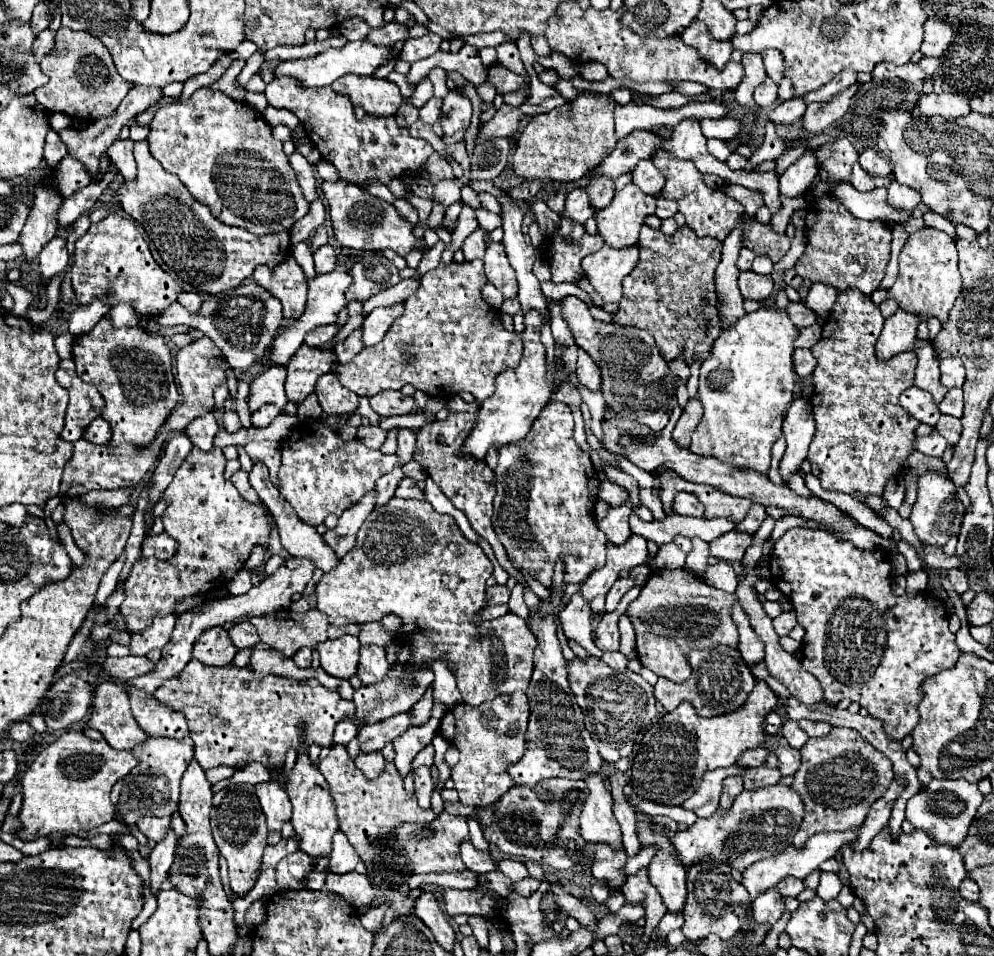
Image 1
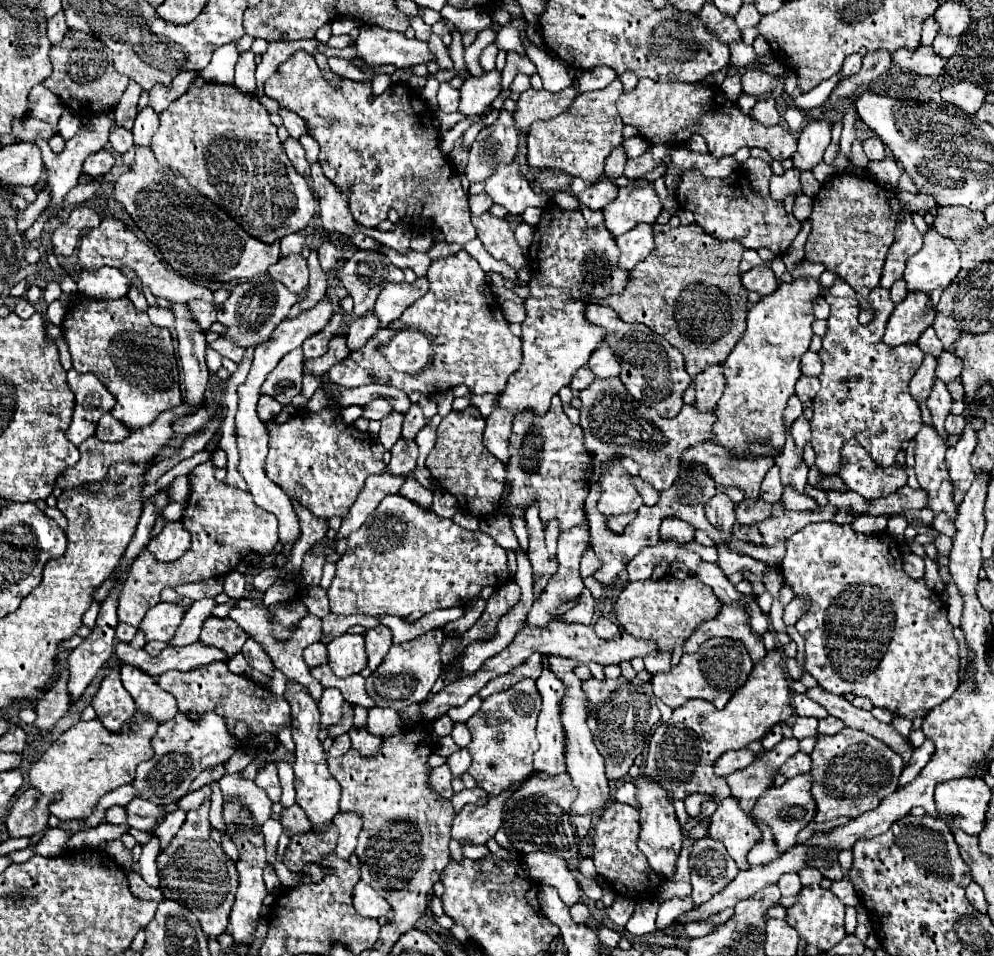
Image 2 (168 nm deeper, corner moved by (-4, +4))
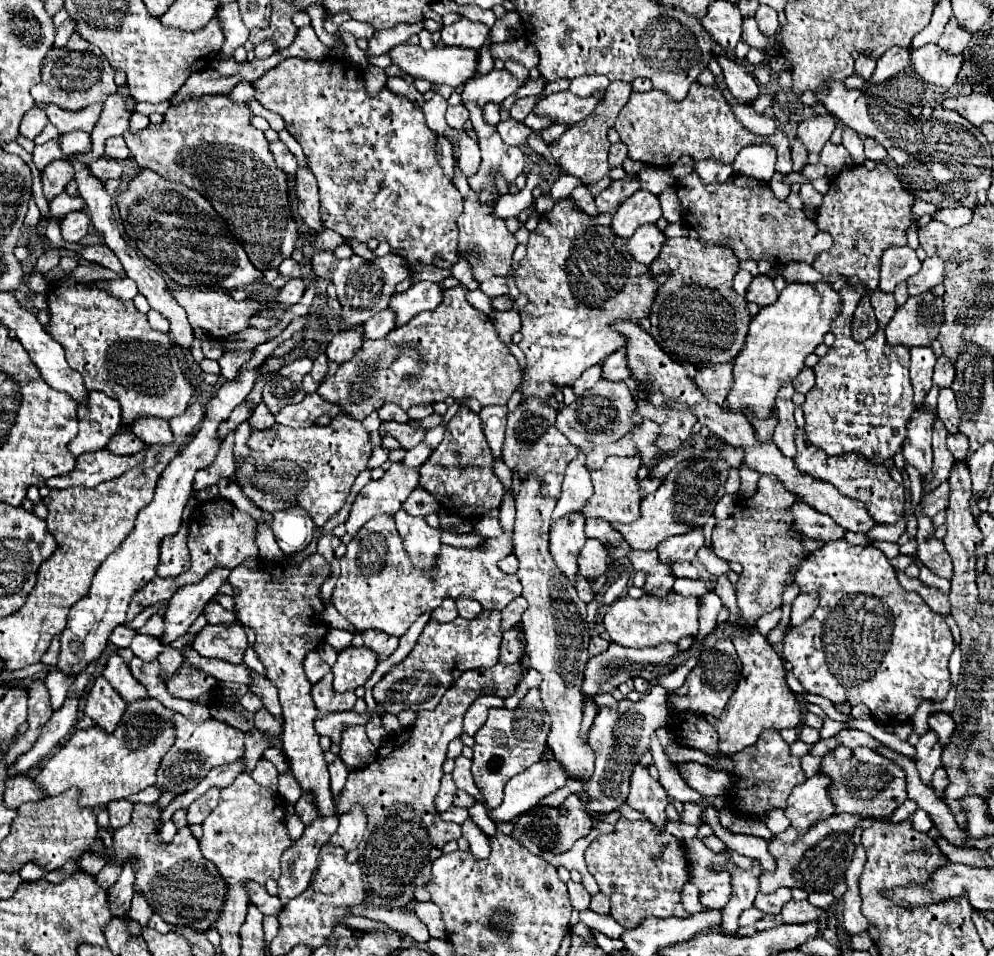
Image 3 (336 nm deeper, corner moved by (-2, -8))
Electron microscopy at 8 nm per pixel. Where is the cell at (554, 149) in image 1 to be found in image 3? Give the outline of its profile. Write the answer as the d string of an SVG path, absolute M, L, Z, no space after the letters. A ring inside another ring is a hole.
M620 80L610 82L610 86L606 88L606 92L604 92L602 100L598 102L598 106L594 108L594 112L586 120L570 126L558 140L548 144L548 150L550 150L552 158L556 160L556 166L562 174L576 176L580 182L590 186L590 184L596 184L598 180L602 180L610 172L608 162L606 162L608 150L610 150L608 130L614 126L622 106L628 102L630 92L632 92L632 86L628 82L620 82Z

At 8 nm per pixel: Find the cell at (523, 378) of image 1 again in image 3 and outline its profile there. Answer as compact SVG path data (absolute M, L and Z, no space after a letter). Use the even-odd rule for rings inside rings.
M570 200L556 202L550 214L544 214L534 232L530 232L530 240L526 244L526 258L520 262L516 272L516 284L520 292L528 294L528 304L522 310L522 342L518 344L526 354L526 370L522 372L522 382L518 386L522 400L540 398L540 402L548 402L564 386L572 386L576 378L584 370L594 364L606 360L612 352L624 346L624 336L610 330L614 320L640 320L650 312L652 300L660 282L664 282L664 274L656 280L648 276L648 268L634 262L628 254L626 240L618 238L608 226L594 226L582 210Z

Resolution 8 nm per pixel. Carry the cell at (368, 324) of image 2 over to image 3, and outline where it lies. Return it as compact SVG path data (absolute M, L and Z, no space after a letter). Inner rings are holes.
M386 308L378 314L374 314L366 324L364 324L364 336L362 340L374 340L374 338L384 338L390 330L394 328L394 314Z

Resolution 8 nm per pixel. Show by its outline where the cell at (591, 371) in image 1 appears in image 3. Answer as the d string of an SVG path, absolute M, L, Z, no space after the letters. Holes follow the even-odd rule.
M620 348L616 350L616 354L610 354L604 362L602 362L602 378L608 380L628 380L630 372L628 372L628 364L626 364L626 350Z

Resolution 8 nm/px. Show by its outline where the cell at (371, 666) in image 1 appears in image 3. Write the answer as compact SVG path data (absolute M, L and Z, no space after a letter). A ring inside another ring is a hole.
M366 630L366 632L362 632L362 638L364 638L364 646L368 646L372 652L376 652L378 662L386 660L398 646L396 636L384 634L380 630Z

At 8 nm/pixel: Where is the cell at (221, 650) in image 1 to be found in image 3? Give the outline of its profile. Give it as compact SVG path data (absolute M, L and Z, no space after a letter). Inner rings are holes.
M206 624L194 638L192 648L200 656L220 658L232 664L242 662L244 650L248 646L246 632L240 624Z

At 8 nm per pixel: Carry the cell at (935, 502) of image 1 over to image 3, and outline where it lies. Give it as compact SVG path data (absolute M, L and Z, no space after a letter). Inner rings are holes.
M916 410L908 424L908 436L902 446L902 454L908 464L912 464L920 476L922 484L932 470L932 424L934 412L930 410Z

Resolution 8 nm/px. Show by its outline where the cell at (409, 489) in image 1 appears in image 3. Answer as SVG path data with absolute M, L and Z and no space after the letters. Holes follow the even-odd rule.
M398 510L394 514L396 526L400 530L400 536L404 538L406 552L410 554L416 568L426 570L432 566L438 550L440 550L440 538L444 532L450 532L448 528L432 528L424 520L424 516L410 516L406 510Z

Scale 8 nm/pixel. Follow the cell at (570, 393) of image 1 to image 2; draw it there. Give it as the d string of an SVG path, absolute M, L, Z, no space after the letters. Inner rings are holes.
M582 366L582 368L574 374L574 378L572 378L572 382L570 382L570 388L572 388L572 392L580 392L580 390L584 390L586 386L590 386L592 380L594 380L592 370L590 370L588 366Z

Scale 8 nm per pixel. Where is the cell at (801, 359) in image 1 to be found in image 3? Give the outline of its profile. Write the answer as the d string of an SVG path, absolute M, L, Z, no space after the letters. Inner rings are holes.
M804 368L796 378L794 378L794 388L796 388L796 392L802 392L802 394L806 394L808 390L812 390L814 388L814 370L812 368Z

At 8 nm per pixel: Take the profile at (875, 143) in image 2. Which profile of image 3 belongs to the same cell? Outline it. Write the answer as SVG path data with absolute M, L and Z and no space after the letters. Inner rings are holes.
M864 138L864 148L866 148L866 160L874 160L880 162L886 158L886 150L884 146L880 146L876 140L872 138Z

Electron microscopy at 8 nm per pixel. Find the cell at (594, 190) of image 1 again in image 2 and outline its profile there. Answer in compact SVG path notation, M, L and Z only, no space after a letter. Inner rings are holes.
M616 146L616 148L610 152L610 156L606 158L606 176L608 176L608 180L614 182L618 176L622 176L626 160L628 160L628 158L626 158L626 152L624 152L622 146Z

